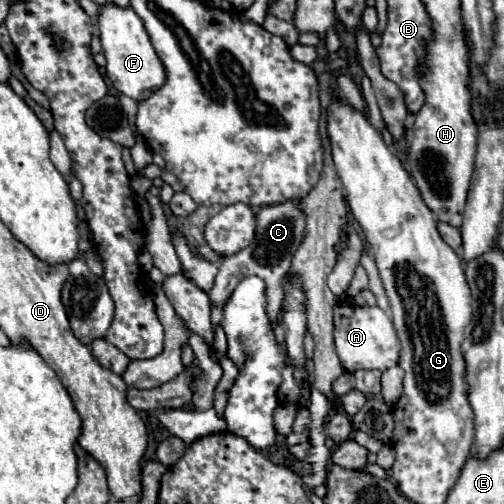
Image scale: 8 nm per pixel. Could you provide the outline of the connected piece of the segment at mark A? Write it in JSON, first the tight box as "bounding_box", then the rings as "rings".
{"bounding_box":[334,302,400,372],"rings":[[[338,302],[336,312],[334,312],[334,342],[336,350],[340,356],[342,366],[348,372],[356,372],[360,368],[370,370],[386,370],[398,364],[400,360],[400,338],[396,334],[396,328],[392,324],[392,318],[380,310],[378,306],[374,308],[360,308],[348,302]]]}

